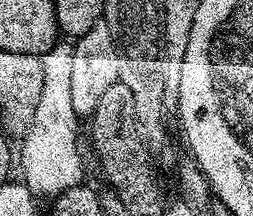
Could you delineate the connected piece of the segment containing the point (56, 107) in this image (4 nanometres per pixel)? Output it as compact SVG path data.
M57 42L49 52L45 52L42 57L42 70L44 73L42 74L42 98L38 98L38 110L34 110L34 122L30 122L30 130L28 133L23 136L22 143L24 144L20 148L18 148L18 168L20 164L20 168L25 172L28 177L26 177L27 183L30 185L33 193L37 197L43 198L43 196L49 196L49 198L55 198L60 196L66 190L70 190L74 186L78 186L79 184L85 183L86 177L84 177L84 162L80 158L80 126L78 123L78 117L76 115L76 111L74 110L74 102L70 102L70 74L72 73L72 67L74 63L74 47L71 43L64 44L68 42Z

